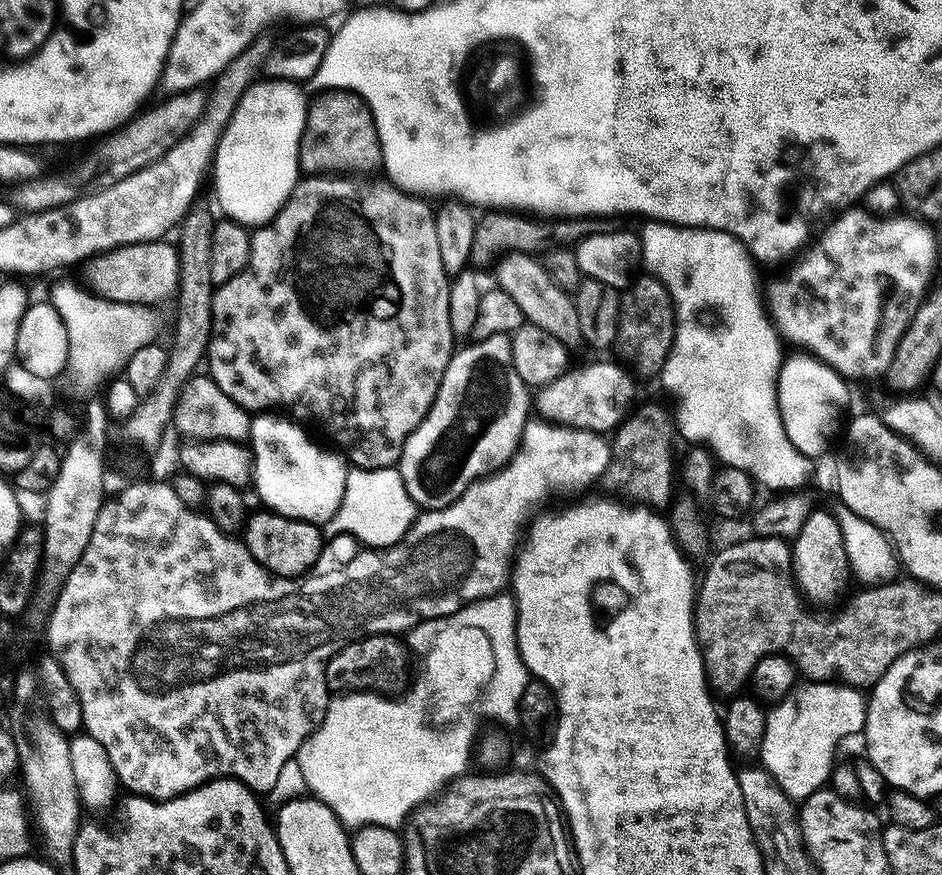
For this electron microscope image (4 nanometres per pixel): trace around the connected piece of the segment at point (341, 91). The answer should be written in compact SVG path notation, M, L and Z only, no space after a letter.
M330 88L320 90L316 97L311 97L308 112L304 116L304 133L300 136L300 172L314 176L325 174L343 174L352 178L356 172L381 171L384 163L382 146L378 138L376 123L372 117L372 107L356 92L349 92L347 88Z

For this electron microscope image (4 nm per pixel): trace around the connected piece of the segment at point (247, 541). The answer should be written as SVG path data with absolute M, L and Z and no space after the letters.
M271 510L254 511L247 517L242 532L242 542L250 554L266 571L274 576L298 577L311 572L316 560L324 550L326 536L315 524L305 520L292 520L289 516L280 516Z

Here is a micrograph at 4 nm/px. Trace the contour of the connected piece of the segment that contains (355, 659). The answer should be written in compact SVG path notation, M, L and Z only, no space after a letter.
M392 634L365 636L338 650L330 657L326 666L326 682L329 689L336 694L374 692L387 698L403 693L409 687L408 656L410 657L410 652L403 643L400 645L396 640L399 639Z

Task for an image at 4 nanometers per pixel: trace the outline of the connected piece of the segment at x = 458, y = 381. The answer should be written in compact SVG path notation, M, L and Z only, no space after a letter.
M448 364L426 418L422 418L420 425L410 434L398 461L398 469L409 498L424 510L450 506L485 473L499 472L512 459L520 446L524 425L529 420L530 388L522 382L522 378L518 378L516 372L488 372L484 364Z

